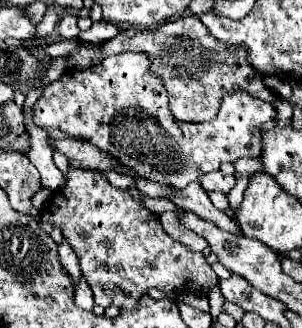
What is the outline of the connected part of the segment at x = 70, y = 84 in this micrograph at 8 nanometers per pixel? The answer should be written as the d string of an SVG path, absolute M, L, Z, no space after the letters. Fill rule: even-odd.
M121 52L105 58L97 66L89 66L85 70L69 70L59 82L53 82L45 88L43 96L35 102L35 124L39 128L59 128L67 134L81 136L83 140L99 146L101 150L109 150L119 162L125 166L133 166L133 170L141 170L141 176L147 180L167 184L173 188L181 188L189 182L199 180L199 176L207 172L219 170L221 162L235 162L243 156L243 152L257 152L261 156L261 126L265 122L275 120L277 110L273 104L253 98L245 90L235 90L229 96L221 98L221 108L217 116L209 122L179 122L173 118L167 92L161 76L149 72L151 60L141 52Z

